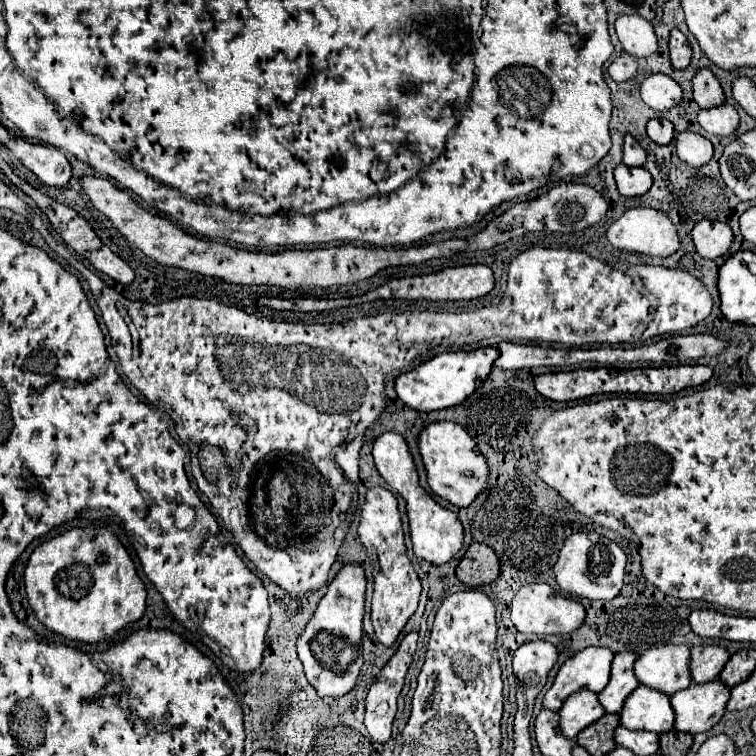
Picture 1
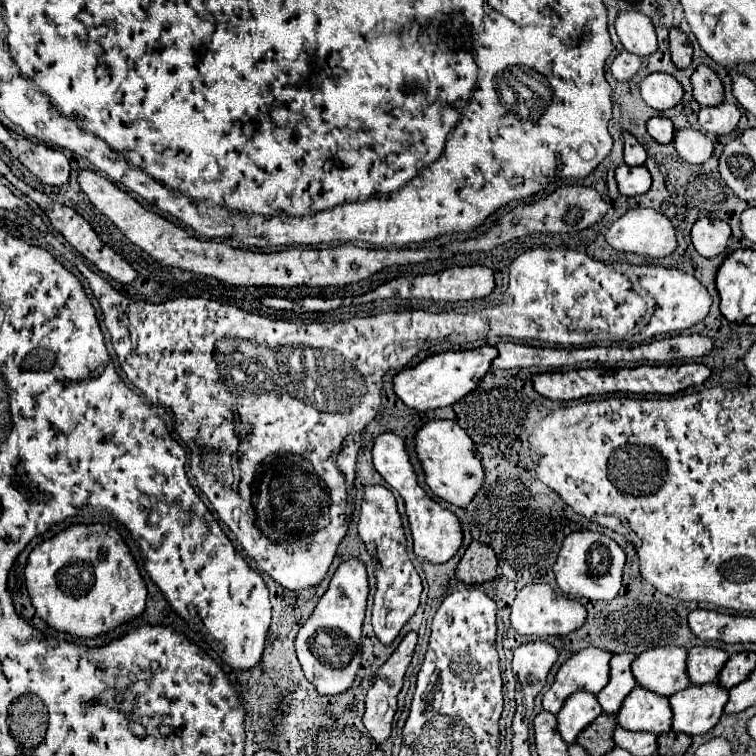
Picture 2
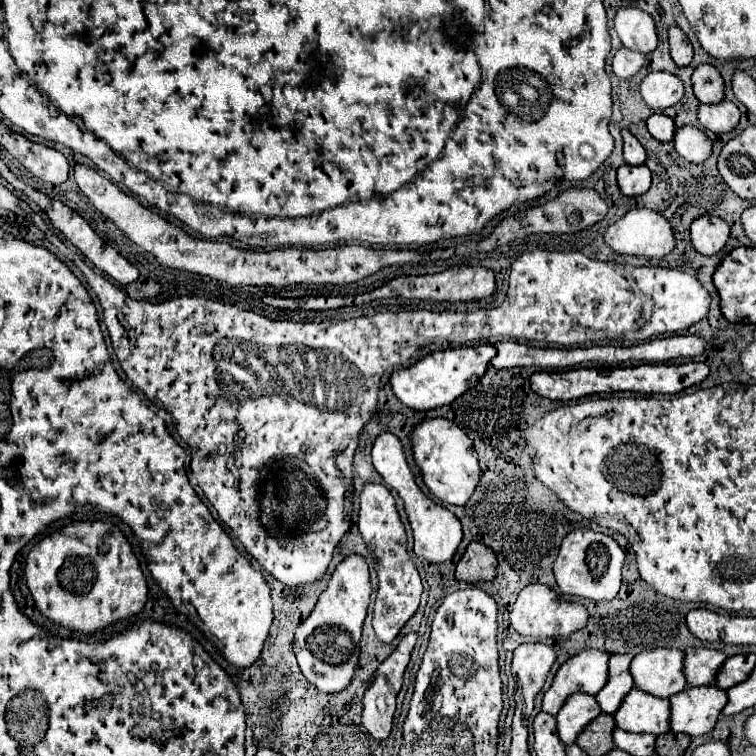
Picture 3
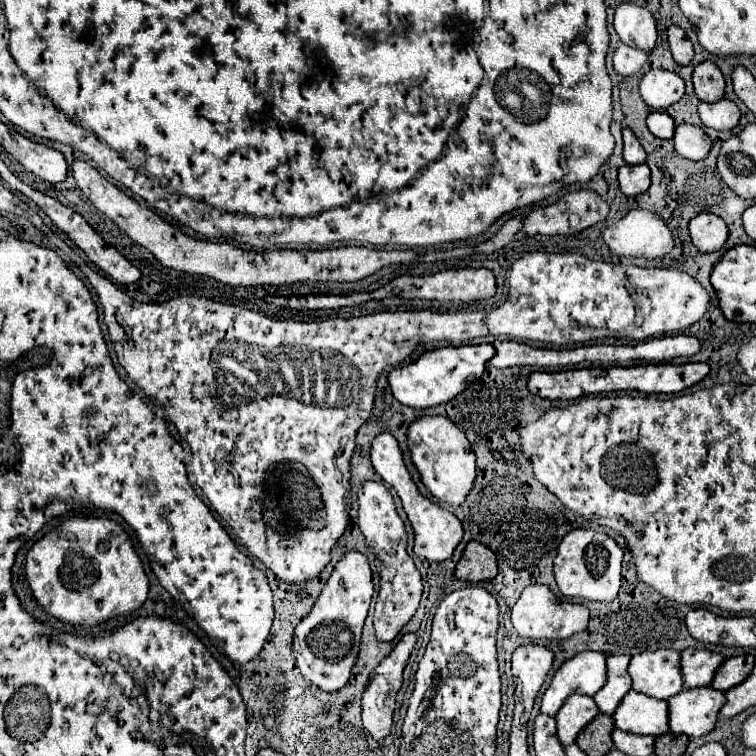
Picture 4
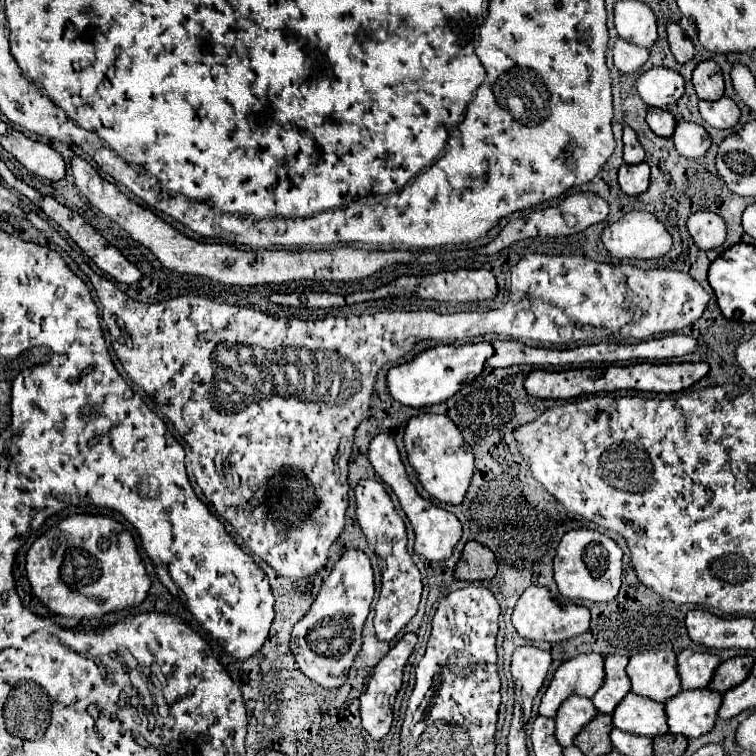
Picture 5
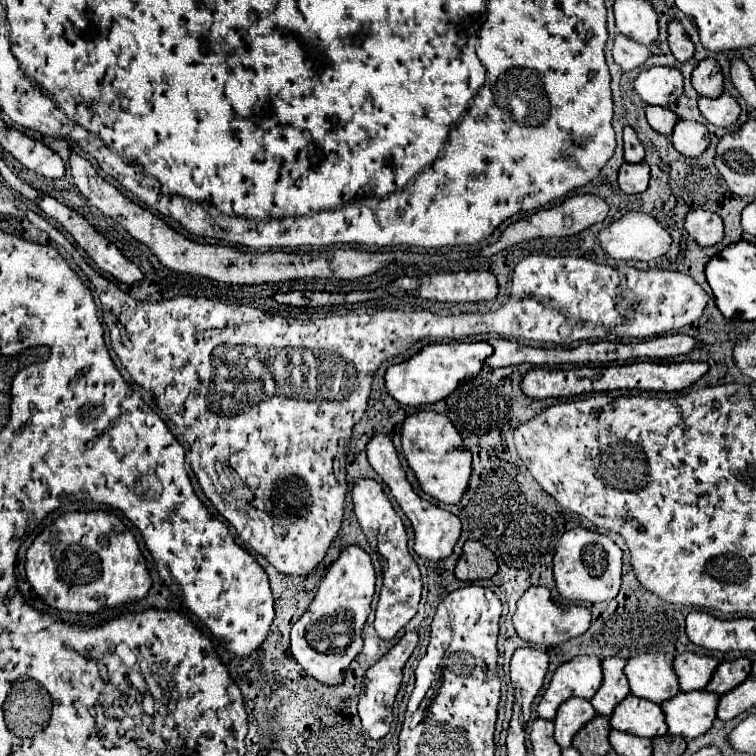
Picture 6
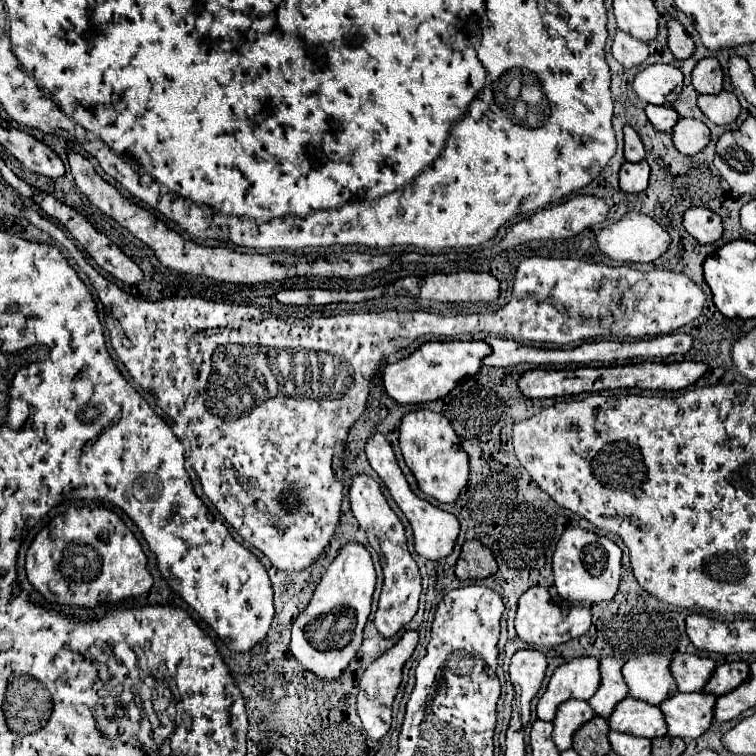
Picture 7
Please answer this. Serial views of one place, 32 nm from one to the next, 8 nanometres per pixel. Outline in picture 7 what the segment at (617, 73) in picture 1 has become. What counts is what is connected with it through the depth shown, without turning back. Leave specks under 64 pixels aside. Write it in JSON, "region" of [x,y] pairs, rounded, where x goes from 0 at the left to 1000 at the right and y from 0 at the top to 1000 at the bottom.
{"region":[[[815,40],[812,56],[810,56],[810,74],[825,87],[825,90],[839,90],[849,85],[857,74],[857,58],[823,42]]]}

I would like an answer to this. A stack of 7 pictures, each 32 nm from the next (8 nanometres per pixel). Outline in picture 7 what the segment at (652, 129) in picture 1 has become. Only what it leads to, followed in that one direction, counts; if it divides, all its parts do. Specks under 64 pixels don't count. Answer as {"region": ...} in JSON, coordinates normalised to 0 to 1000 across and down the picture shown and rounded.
{"region":[[[854,138],[854,153],[865,164],[868,172],[873,175],[886,175],[897,159],[897,151],[889,140],[865,140]]]}

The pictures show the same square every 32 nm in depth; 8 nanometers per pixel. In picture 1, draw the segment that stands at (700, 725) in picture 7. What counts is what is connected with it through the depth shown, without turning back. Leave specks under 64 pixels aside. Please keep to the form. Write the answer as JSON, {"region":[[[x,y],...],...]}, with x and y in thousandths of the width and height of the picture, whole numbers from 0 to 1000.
{"region":[[[952,899],[913,905],[886,923],[892,939],[892,966],[926,971],[939,966],[958,944],[966,910]]]}

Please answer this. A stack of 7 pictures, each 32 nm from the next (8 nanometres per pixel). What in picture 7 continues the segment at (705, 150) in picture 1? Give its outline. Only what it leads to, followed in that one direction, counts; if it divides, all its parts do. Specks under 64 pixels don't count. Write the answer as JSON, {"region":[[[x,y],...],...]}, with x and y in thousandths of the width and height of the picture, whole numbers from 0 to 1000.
{"region":[[[899,156],[889,169],[889,185],[897,201],[918,206],[939,188],[939,172],[934,164],[913,164],[913,156]]]}

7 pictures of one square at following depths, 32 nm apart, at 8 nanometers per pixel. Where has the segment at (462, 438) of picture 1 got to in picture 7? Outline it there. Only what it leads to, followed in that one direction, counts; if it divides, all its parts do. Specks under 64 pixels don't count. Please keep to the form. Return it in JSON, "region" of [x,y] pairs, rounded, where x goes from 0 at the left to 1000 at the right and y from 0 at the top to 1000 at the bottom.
{"region":[[[566,540],[534,548],[529,558],[529,598],[537,616],[545,622],[553,646],[579,664],[601,664],[619,638],[619,601],[608,593],[603,571],[585,548]]]}

